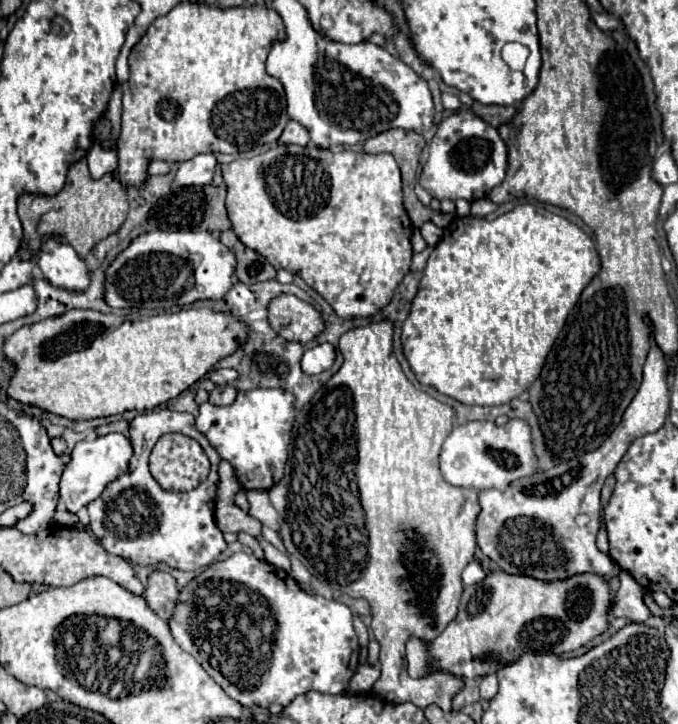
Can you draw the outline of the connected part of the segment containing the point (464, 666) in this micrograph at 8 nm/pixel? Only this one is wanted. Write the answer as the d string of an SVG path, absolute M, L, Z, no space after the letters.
M500 569L490 571L484 581L464 587L460 611L442 635L430 645L416 637L408 641L408 673L420 677L426 675L430 667L436 667L472 679L472 669L478 677L486 677L500 667L516 663L516 659L528 651L526 643L530 643L530 653L562 655L574 651L608 629L610 605L610 585L596 573L540 581L526 575L510 575Z

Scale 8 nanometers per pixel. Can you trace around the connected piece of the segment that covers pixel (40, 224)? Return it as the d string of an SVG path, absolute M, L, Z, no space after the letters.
M86 159L70 167L64 189L56 197L44 195L22 195L18 201L18 217L22 227L36 227L32 235L62 235L76 251L92 251L102 239L118 233L126 221L128 199L126 191L114 175L92 179L88 173Z

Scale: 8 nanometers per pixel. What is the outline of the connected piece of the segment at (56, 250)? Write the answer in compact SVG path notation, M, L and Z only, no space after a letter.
M48 239L42 245L38 253L38 265L54 287L62 287L66 291L84 293L92 281L90 269L76 255L76 251L56 239Z

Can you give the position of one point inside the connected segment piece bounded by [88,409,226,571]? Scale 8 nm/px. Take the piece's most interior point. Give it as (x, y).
(133, 518)

